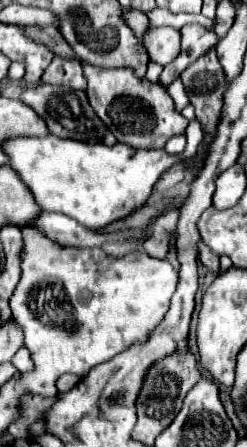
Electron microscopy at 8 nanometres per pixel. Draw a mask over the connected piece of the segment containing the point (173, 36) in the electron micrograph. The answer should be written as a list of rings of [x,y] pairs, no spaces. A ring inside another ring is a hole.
[[[163,26],[163,28],[147,28],[143,34],[143,46],[147,48],[153,62],[165,66],[173,62],[179,54],[179,30]]]

